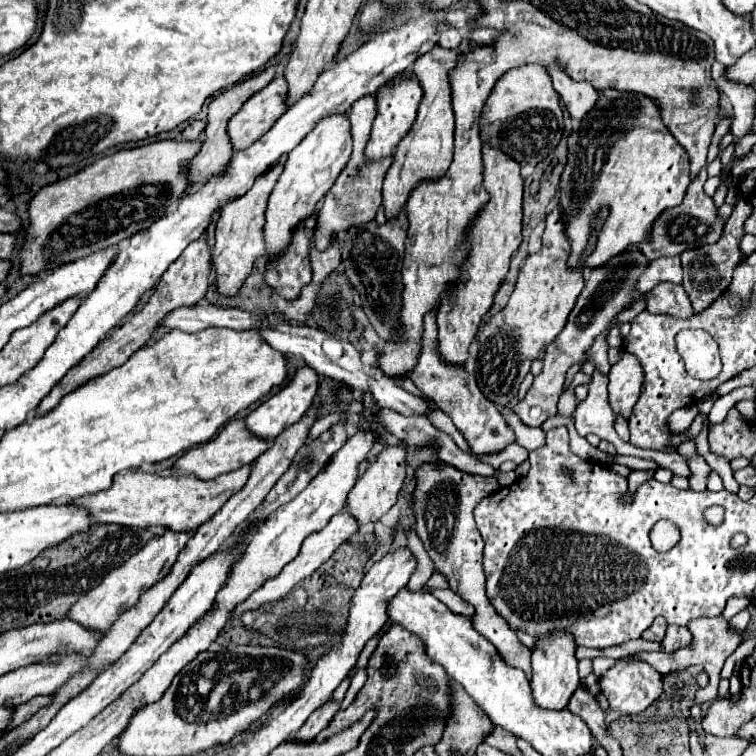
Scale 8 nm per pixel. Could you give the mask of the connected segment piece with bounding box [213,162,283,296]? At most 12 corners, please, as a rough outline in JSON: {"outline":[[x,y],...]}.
{"outline":[[273,164],[219,216],[215,284],[233,296],[265,254]]}

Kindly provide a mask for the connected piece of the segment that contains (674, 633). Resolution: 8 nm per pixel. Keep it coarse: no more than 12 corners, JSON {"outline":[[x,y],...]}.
{"outline":[[669,624],[661,642],[665,654],[689,646],[687,628]]}

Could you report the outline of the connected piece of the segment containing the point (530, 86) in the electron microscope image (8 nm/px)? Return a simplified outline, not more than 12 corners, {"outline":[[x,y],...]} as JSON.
{"outline":[[547,68],[505,72],[485,104],[483,142],[537,164],[563,136]]}

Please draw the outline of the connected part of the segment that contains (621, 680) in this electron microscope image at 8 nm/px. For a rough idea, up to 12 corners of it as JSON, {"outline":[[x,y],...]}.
{"outline":[[637,654],[599,678],[611,710],[635,716],[663,696],[663,676]]}

